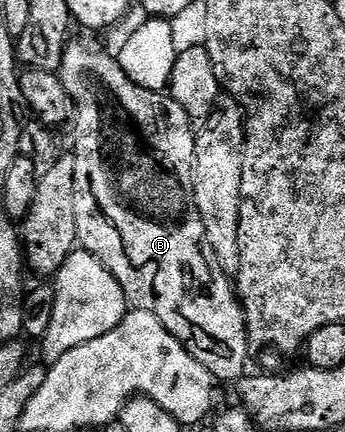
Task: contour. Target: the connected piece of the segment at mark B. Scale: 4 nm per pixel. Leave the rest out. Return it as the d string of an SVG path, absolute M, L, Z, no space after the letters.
M76 40L69 41L68 45L64 48L62 64L58 73L74 107L74 123L76 122L76 147L74 147L76 159L74 160L74 172L84 172L84 174L92 176L92 184L94 184L94 192L96 192L96 194L92 194L92 200L94 200L96 210L100 214L110 214L110 218L118 224L118 228L120 228L120 232L122 232L122 236L126 240L126 246L92 246L87 251L96 257L113 274L114 279L121 285L122 292L125 293L129 307L145 310L154 316L158 316L160 323L190 351L194 356L194 360L201 362L212 373L213 379L220 381L221 378L222 381L229 382L229 384L235 383L237 380L245 377L246 374L244 365L248 362L248 354L250 355L248 329L246 328L246 320L244 319L244 307L238 297L235 285L223 273L213 269L209 259L206 257L203 220L193 205L192 164L195 160L196 135L193 123L190 121L188 114L172 99L171 93L161 92L159 89L151 90L150 88L140 87L123 71L119 62L112 54L110 56L104 50L95 50L94 47L87 46L84 42L76 42Z

